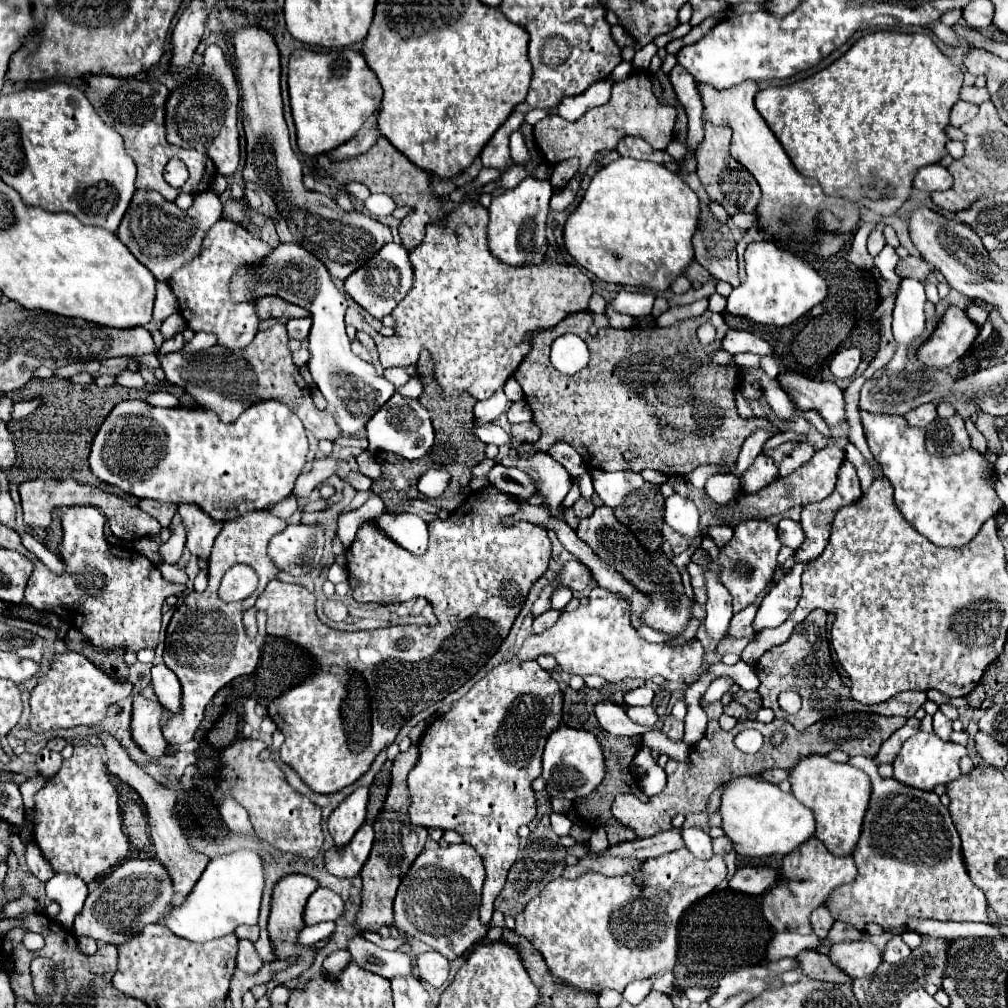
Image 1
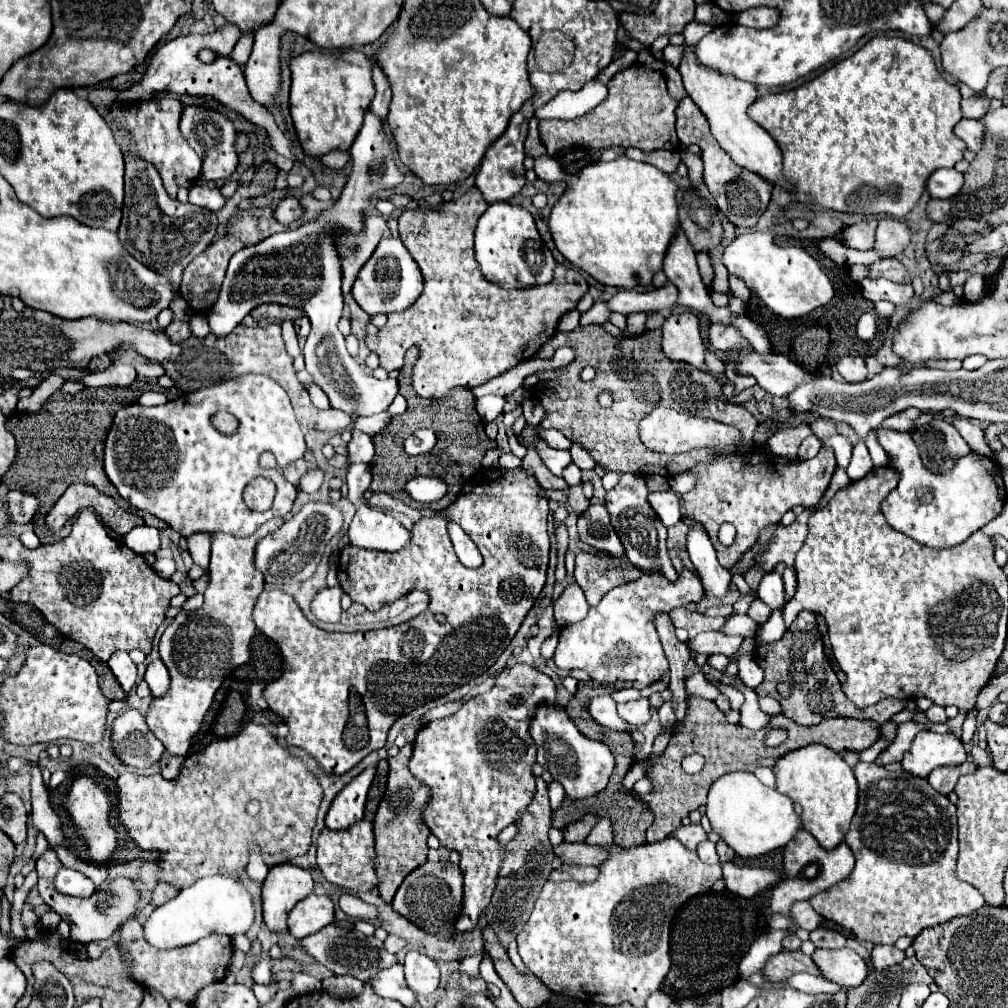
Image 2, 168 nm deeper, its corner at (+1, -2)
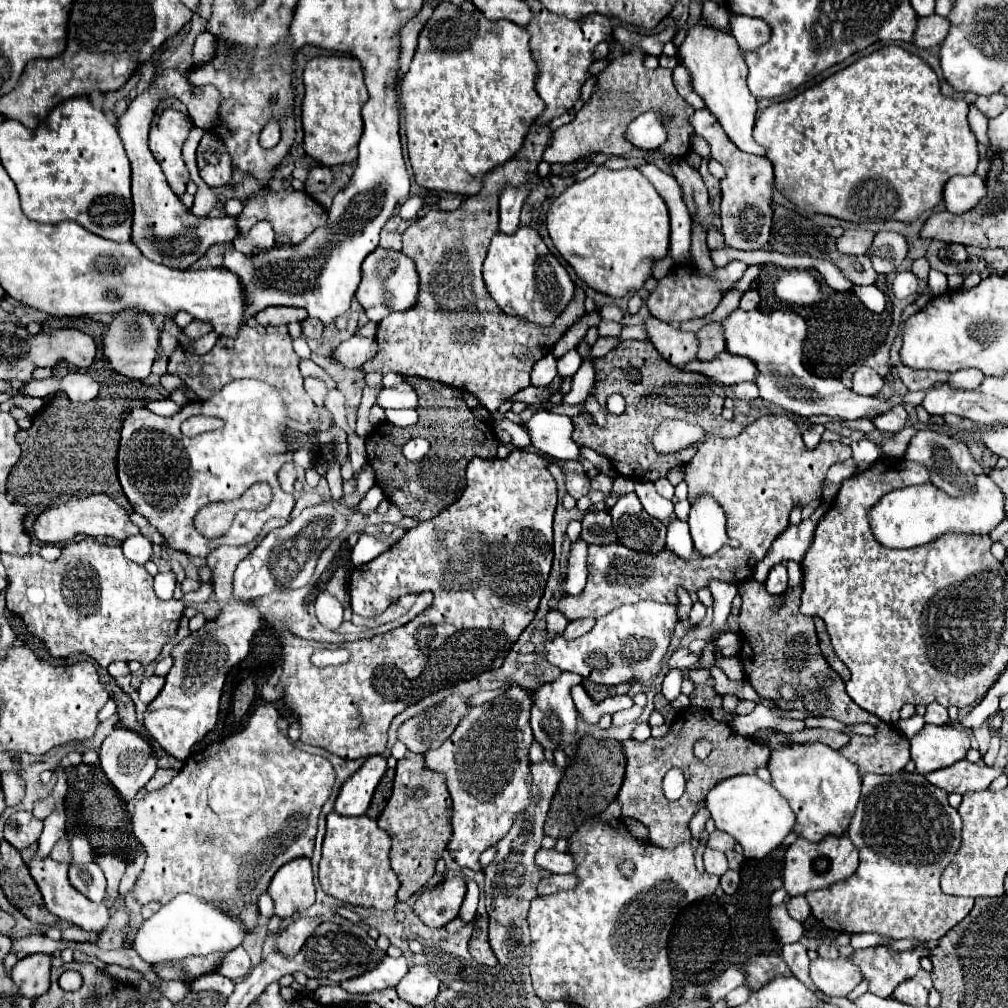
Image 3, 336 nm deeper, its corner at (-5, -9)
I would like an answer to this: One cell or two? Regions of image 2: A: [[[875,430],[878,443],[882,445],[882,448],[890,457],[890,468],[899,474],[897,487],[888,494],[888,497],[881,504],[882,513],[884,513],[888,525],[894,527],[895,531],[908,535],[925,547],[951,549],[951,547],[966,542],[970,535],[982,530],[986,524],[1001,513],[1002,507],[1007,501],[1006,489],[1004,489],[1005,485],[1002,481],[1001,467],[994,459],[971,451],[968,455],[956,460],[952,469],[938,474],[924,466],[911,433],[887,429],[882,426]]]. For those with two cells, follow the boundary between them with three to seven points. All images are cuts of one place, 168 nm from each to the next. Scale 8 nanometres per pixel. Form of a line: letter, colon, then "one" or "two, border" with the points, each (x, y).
A: one

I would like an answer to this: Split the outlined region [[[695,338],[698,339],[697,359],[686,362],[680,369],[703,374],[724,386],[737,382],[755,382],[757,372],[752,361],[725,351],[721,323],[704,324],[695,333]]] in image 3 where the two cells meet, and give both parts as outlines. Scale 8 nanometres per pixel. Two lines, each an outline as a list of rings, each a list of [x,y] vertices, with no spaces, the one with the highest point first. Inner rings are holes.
[[[719,322],[704,324],[695,333],[695,338],[698,339],[697,359],[709,361],[716,354],[725,351],[723,330]]]
[[[720,352],[709,361],[695,359],[680,368],[685,372],[703,374],[719,385],[731,386],[737,382],[755,382],[757,372],[748,358]]]

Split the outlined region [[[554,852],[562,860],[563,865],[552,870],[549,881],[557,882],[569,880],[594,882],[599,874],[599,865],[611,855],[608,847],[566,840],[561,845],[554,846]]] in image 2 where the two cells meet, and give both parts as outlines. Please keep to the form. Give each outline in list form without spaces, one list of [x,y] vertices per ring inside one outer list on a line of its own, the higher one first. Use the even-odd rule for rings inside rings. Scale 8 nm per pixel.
[[[566,840],[561,845],[554,846],[554,852],[562,860],[562,864],[582,866],[599,866],[611,855],[608,847],[589,845],[586,842],[572,843]]]
[[[563,864],[558,869],[553,869],[549,881],[579,881],[591,883],[597,879],[599,866],[582,866],[577,864]]]

